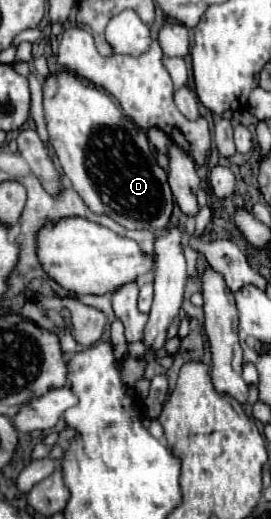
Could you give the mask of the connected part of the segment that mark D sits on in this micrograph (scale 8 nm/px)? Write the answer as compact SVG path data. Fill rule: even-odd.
M63 69L45 77L43 109L57 161L93 213L103 213L127 229L161 231L167 227L173 211L167 173L157 165L145 131L141 129L139 143L139 127L123 115L113 97Z

